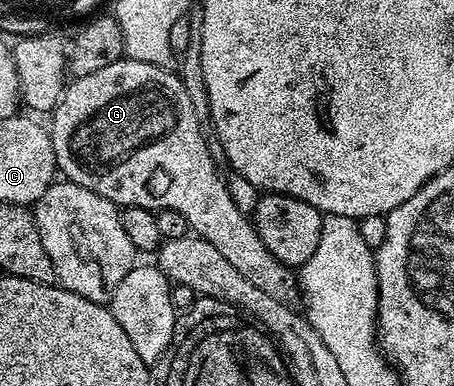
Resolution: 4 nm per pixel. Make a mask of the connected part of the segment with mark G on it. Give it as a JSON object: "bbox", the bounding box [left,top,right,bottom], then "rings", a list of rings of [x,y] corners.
{"bbox":[49,56,301,306],"rings":[[[124,56],[109,63],[109,67],[101,67],[101,71],[74,78],[49,114],[49,132],[58,172],[66,180],[89,187],[89,191],[109,199],[117,207],[132,205],[152,211],[168,209],[185,215],[188,230],[213,243],[213,247],[217,247],[217,251],[221,251],[221,255],[225,255],[225,259],[229,259],[249,283],[261,287],[261,291],[273,295],[273,299],[294,306],[301,294],[292,266],[275,258],[265,243],[261,243],[252,218],[238,210],[237,203],[230,197],[224,174],[219,174],[215,157],[203,138],[191,93],[183,86],[182,79],[169,70],[162,65],[141,63]]]}

